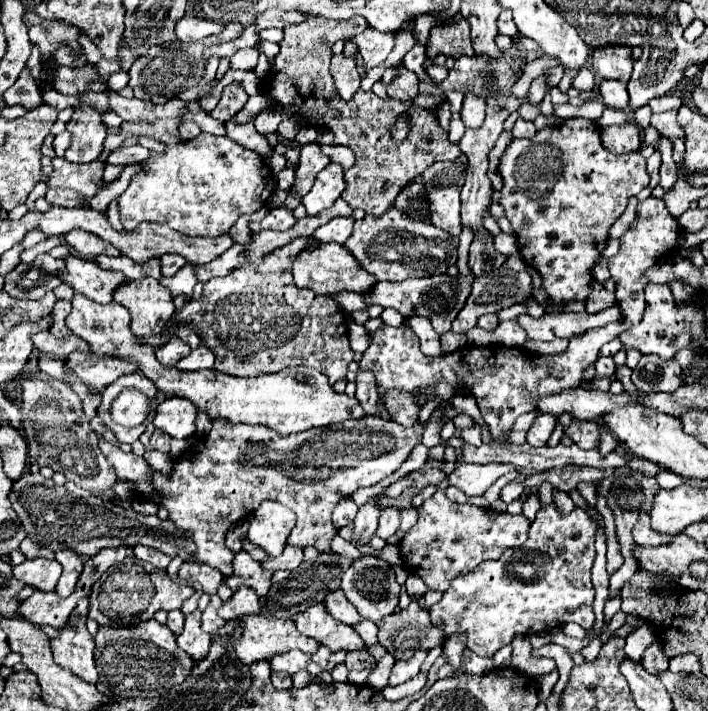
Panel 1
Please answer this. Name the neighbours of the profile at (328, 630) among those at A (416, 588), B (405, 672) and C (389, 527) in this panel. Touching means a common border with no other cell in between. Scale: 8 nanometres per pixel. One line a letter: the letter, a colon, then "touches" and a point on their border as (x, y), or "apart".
A: apart
B: apart
C: apart

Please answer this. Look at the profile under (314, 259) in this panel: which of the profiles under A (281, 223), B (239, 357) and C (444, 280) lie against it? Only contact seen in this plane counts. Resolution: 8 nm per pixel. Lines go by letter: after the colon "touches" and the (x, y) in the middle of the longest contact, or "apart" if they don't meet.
A: apart
B: touches (293, 277)
C: touches (369, 289)

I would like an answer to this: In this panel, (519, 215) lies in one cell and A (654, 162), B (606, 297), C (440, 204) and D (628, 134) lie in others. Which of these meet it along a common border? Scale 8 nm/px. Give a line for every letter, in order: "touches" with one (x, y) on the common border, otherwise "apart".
A: touches (647, 172)
B: touches (590, 291)
C: apart
D: touches (610, 150)

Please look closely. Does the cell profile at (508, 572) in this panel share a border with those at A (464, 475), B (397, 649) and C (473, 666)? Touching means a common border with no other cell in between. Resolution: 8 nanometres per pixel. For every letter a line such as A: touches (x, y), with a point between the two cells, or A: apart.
A: apart
B: touches (434, 624)
C: touches (477, 653)

